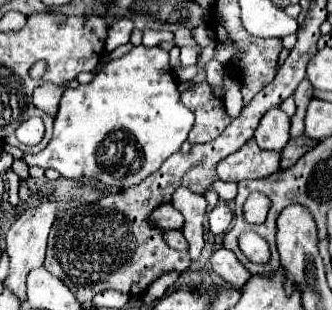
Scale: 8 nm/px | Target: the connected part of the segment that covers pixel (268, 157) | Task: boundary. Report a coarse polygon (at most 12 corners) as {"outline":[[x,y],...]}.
{"outline":[[252,138],[222,158],[224,182],[266,178],[278,170],[280,152]]}

